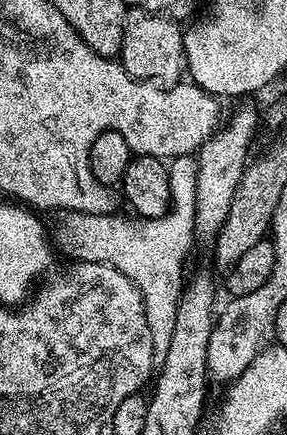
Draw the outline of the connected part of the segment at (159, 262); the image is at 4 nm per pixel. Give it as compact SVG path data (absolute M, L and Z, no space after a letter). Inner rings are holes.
M177 155L169 163L169 212L159 218L138 222L125 215L88 215L82 211L66 211L60 216L55 231L55 243L68 258L83 263L106 263L119 273L131 277L143 297L143 309L147 313L147 329L151 329L154 341L163 333L175 329L175 313L183 290L181 266L189 246L194 246L196 182L198 163L196 156Z

